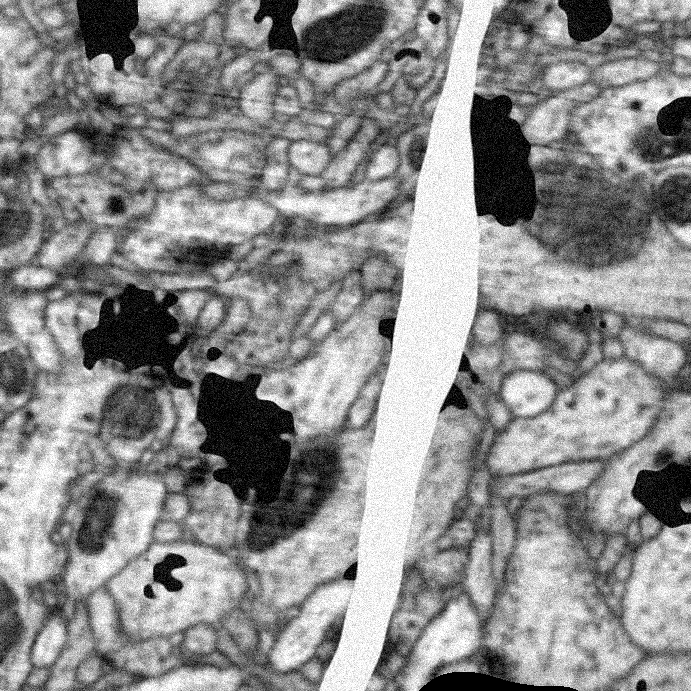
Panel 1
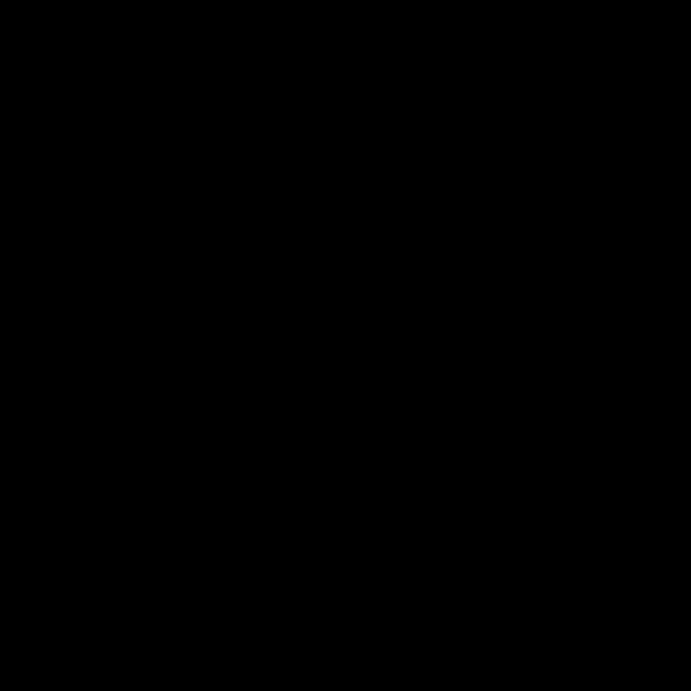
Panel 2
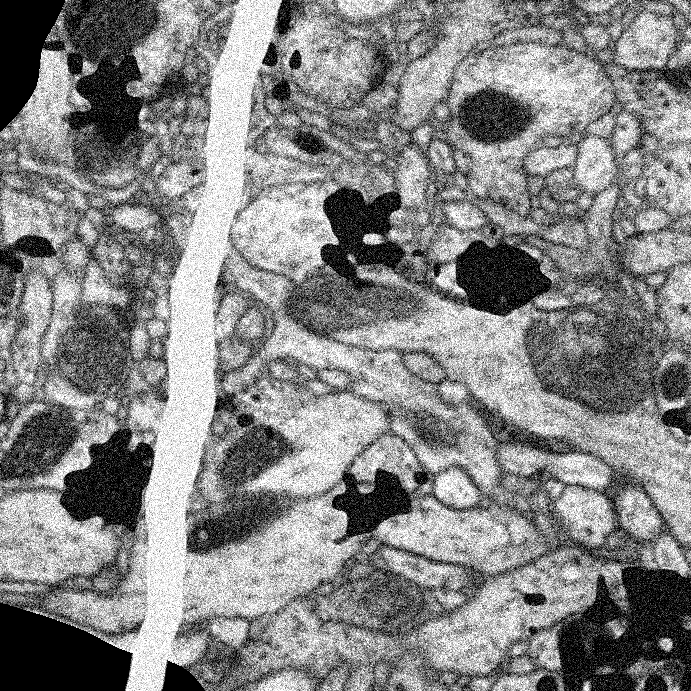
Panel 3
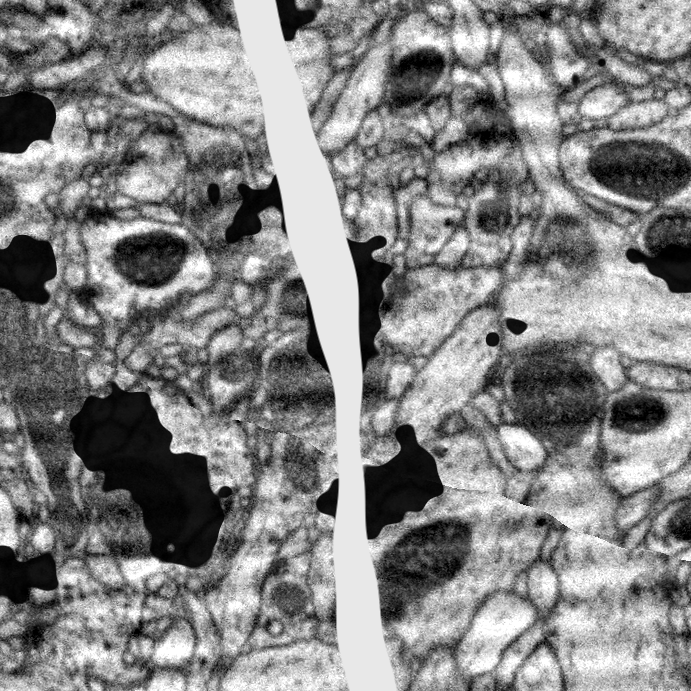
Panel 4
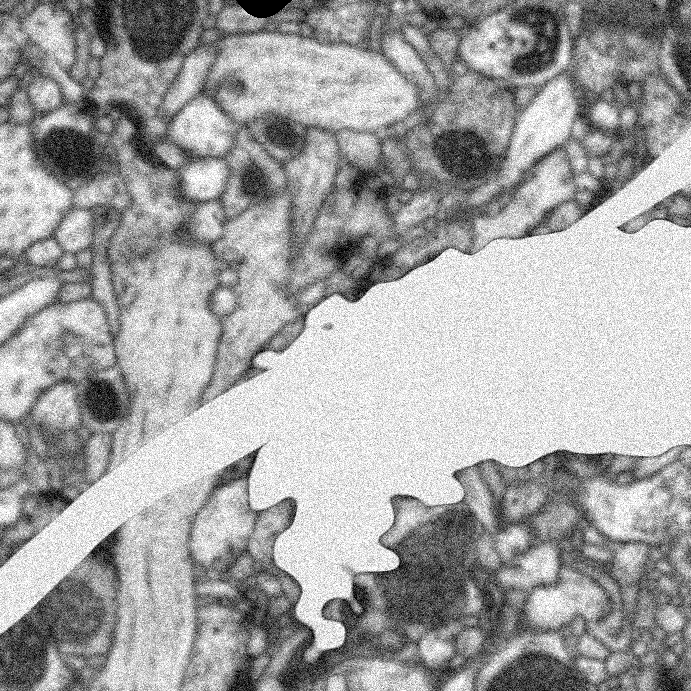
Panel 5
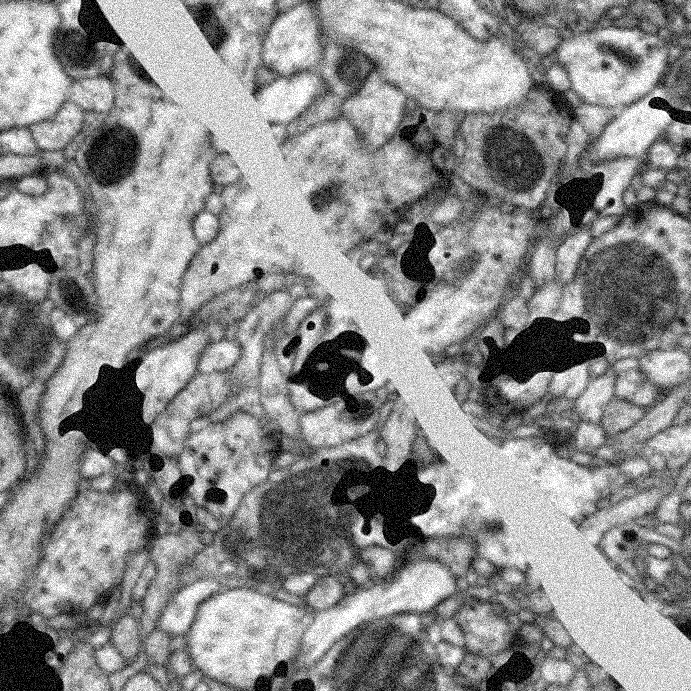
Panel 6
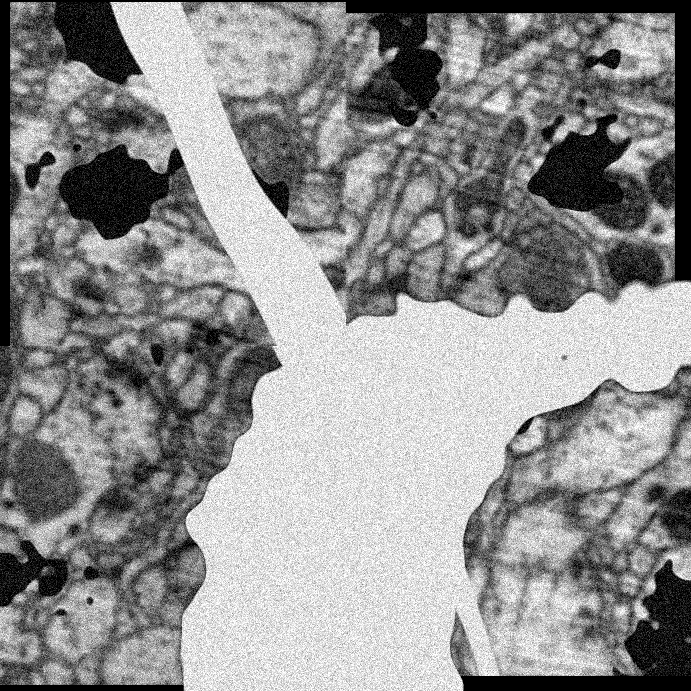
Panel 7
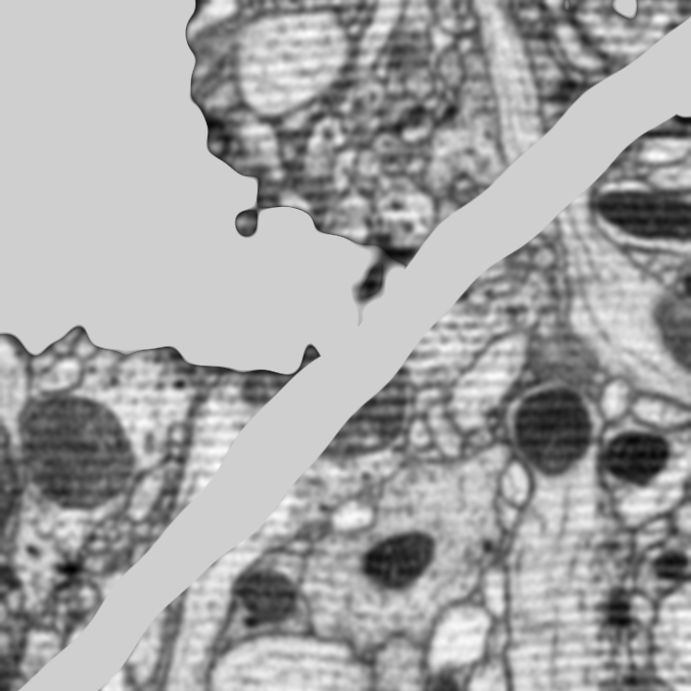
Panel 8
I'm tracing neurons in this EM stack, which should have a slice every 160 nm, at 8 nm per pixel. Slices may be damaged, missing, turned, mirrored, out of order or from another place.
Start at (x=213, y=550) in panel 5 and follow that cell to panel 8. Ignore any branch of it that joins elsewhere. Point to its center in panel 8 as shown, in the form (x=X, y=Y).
(x=478, y=391)

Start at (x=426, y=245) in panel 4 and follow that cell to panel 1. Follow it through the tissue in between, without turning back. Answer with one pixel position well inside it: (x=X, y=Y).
(x=384, y=162)

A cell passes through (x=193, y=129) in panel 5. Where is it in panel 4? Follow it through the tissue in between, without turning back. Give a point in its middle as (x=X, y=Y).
(x=539, y=684)

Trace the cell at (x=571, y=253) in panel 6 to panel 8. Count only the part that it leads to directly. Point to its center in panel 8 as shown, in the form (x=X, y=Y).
(x=152, y=485)

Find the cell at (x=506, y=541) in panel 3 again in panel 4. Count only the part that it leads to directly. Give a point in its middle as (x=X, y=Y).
(x=648, y=434)

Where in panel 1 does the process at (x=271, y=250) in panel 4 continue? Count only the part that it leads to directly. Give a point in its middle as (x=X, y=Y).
(x=309, y=157)

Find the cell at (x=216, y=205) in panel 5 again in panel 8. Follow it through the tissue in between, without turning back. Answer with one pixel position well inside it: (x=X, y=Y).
(x=493, y=582)

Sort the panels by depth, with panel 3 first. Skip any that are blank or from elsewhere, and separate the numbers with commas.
3, 1, 7, 4, 8, 6, 5

